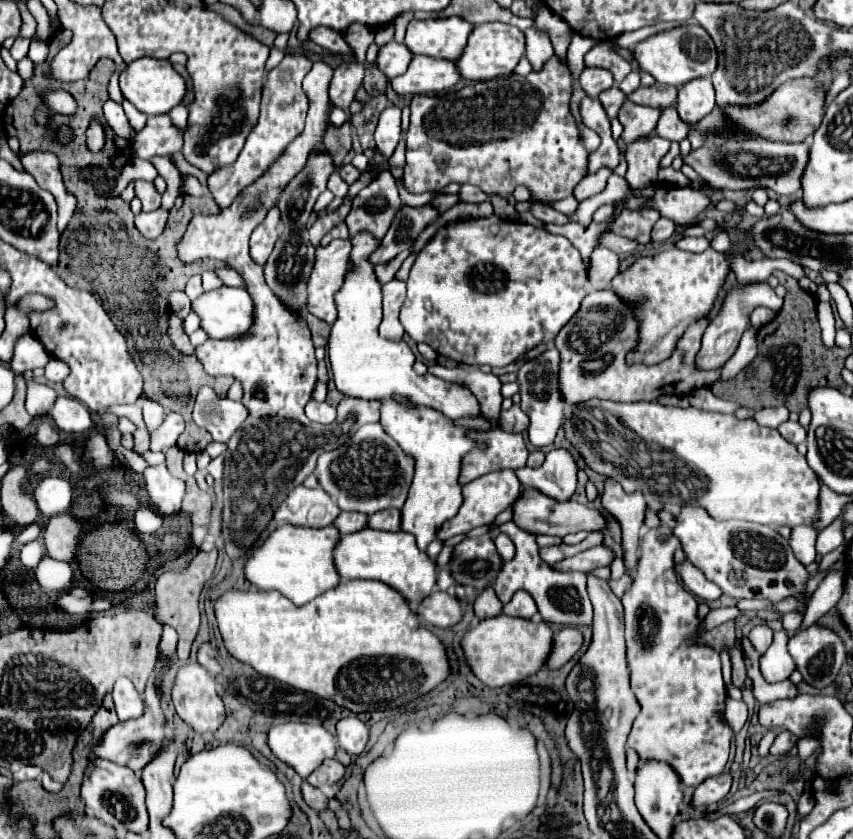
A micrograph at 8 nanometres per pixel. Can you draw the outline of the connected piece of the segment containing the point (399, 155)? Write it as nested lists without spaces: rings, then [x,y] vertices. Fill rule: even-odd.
[[[404,140],[399,141],[389,162],[391,162],[389,166],[401,166],[401,168],[403,168],[403,164],[406,164],[406,143]]]

